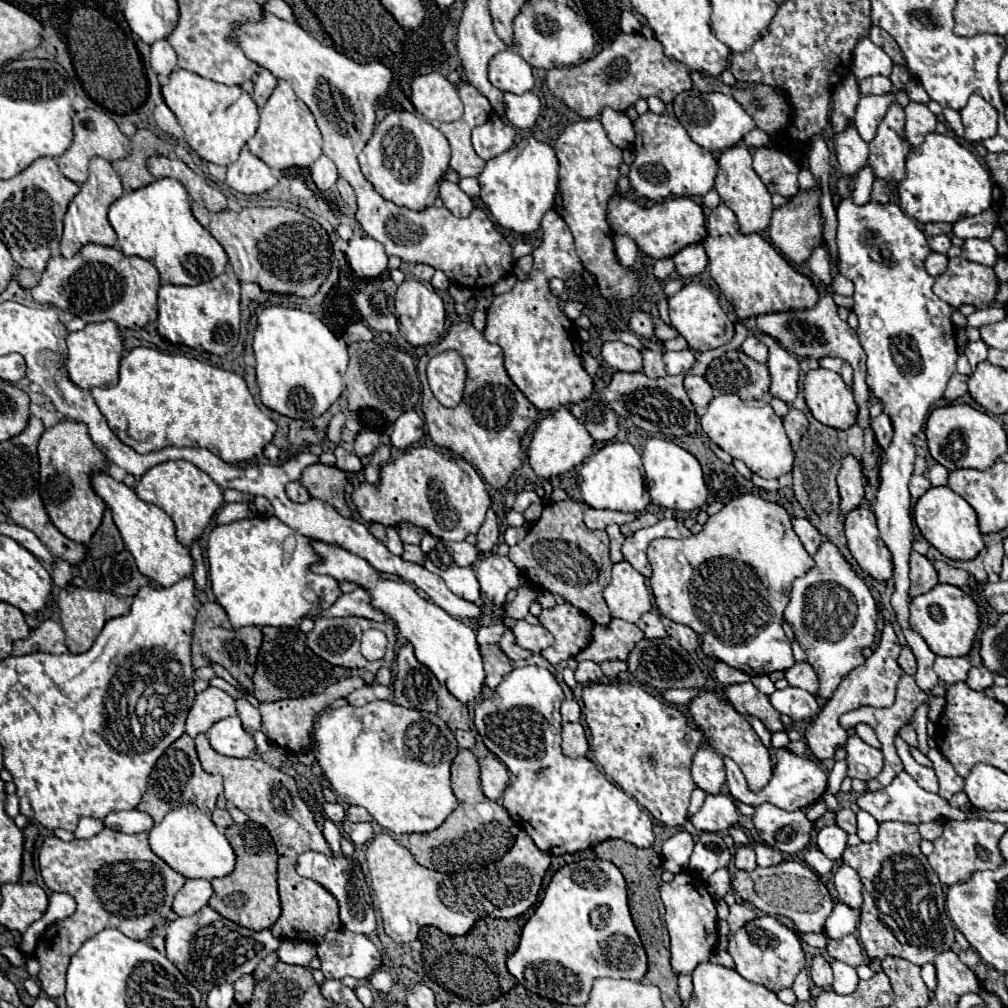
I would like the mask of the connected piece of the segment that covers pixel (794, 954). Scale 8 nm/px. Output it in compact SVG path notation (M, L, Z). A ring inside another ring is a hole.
M770 915L756 917L748 925L744 925L744 929L738 929L734 937L730 937L728 953L732 955L736 963L736 971L744 979L760 983L770 991L792 987L798 971L806 965L806 957L804 957L798 935L786 925L782 925L776 917L770 917Z

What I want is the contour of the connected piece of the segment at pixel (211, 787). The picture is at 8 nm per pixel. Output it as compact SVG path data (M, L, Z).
M184 733L156 761L156 765L154 765L150 777L148 777L148 791L142 797L138 809L148 813L156 823L160 823L168 811L172 811L176 807L182 807L186 803L194 803L204 813L212 813L216 809L216 799L218 799L220 793L222 793L222 777L220 775L210 775L202 769L202 765L198 761L198 755L196 755L194 739Z

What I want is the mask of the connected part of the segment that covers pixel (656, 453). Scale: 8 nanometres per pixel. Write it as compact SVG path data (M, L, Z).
M652 437L644 445L642 461L644 461L644 471L646 471L646 487L652 497L652 503L674 509L674 511L692 511L706 503L708 487L704 481L702 467L698 459L686 449L678 447L672 441Z

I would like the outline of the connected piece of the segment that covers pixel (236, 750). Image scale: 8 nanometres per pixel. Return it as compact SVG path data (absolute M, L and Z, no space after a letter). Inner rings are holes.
M236 715L218 721L216 725L212 725L208 729L206 735L210 739L210 745L220 755L252 757L256 753L256 743L254 743L252 735L244 731L244 727Z

